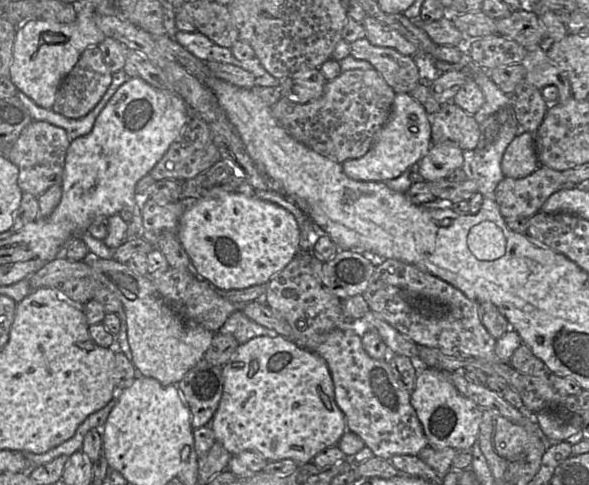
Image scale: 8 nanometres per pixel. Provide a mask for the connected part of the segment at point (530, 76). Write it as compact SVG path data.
M546 46L527 49L521 64L525 68L525 81L541 90L544 86L555 85L558 89L556 103L565 103L572 96L571 84L563 72L546 53Z

